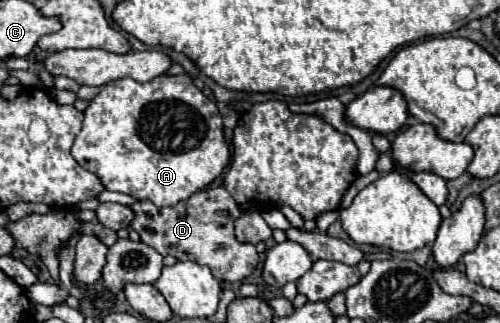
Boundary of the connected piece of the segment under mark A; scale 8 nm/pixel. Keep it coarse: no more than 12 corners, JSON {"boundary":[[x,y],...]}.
{"boundary":[[189,75],[107,83],[71,153],[159,207],[231,161]]}

